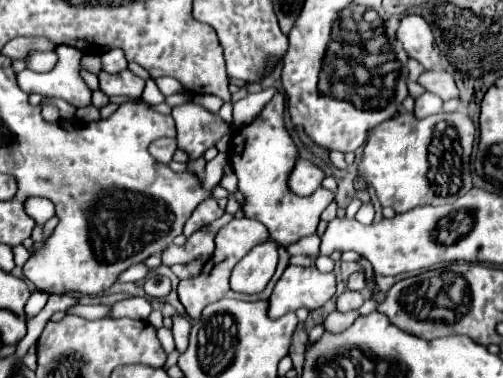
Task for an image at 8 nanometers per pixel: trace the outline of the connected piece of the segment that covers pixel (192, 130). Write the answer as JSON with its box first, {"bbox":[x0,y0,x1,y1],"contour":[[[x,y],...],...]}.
{"bbox":[172,101,232,159],"contour":[[[188,101],[172,107],[178,147],[184,149],[190,159],[198,159],[206,149],[214,147],[222,137],[232,133],[232,127],[220,119],[220,115],[206,111],[202,105]]]}

